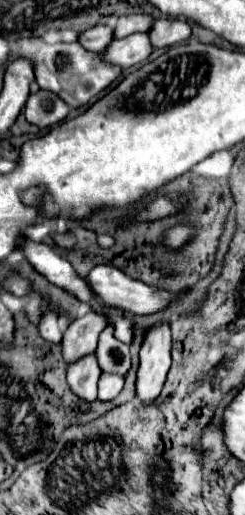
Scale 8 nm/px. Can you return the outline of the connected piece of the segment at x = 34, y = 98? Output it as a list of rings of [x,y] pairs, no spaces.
[[[46,89],[30,93],[24,107],[26,119],[38,127],[50,127],[64,121],[68,111],[70,111],[68,103],[56,93],[46,91]]]

